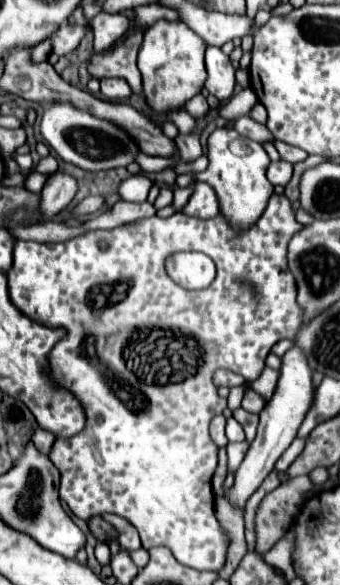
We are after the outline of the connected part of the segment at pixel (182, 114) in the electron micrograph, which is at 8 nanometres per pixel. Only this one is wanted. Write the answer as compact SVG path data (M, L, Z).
M177 110L177 112L171 112L169 114L169 120L179 128L181 134L191 134L195 132L195 120L187 114L187 110Z

